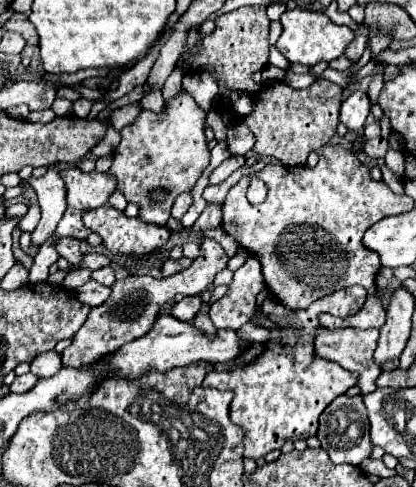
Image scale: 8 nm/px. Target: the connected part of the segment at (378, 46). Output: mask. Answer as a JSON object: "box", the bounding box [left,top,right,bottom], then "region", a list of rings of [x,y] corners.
{"box":[368,34,390,62],"region":[[[378,34],[378,36],[374,36],[374,38],[370,38],[368,42],[370,42],[370,48],[372,48],[372,60],[374,62],[378,62],[376,60],[376,54],[380,52],[380,50],[386,50],[388,46],[390,46],[390,36],[386,36],[386,34]]]}

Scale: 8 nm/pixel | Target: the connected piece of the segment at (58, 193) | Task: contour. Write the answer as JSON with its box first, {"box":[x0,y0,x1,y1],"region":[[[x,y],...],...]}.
{"box":[28,166,66,248],"region":[[[54,166],[48,168],[48,172],[42,178],[28,178],[28,182],[36,190],[38,202],[42,208],[42,218],[36,230],[32,232],[32,246],[38,248],[42,246],[42,242],[46,242],[54,234],[66,210],[66,188]]]}

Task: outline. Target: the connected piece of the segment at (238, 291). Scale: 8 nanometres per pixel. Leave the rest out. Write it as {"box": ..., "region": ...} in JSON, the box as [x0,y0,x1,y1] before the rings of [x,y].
{"box":[210,256,264,330],"region":[[[250,256],[242,268],[234,272],[234,280],[224,298],[216,300],[210,308],[210,318],[216,328],[238,330],[250,322],[252,310],[256,308],[256,294],[264,288],[262,264]]]}

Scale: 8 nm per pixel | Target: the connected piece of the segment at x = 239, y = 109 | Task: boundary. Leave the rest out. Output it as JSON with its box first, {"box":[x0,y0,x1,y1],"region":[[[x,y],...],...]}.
{"box":[228,92,252,114],"region":[[[234,92],[234,94],[230,94],[228,96],[228,102],[230,102],[230,106],[234,108],[234,112],[236,114],[248,114],[250,110],[252,110],[252,104],[250,104],[250,98],[246,96],[246,94],[240,94],[240,92]]]}

